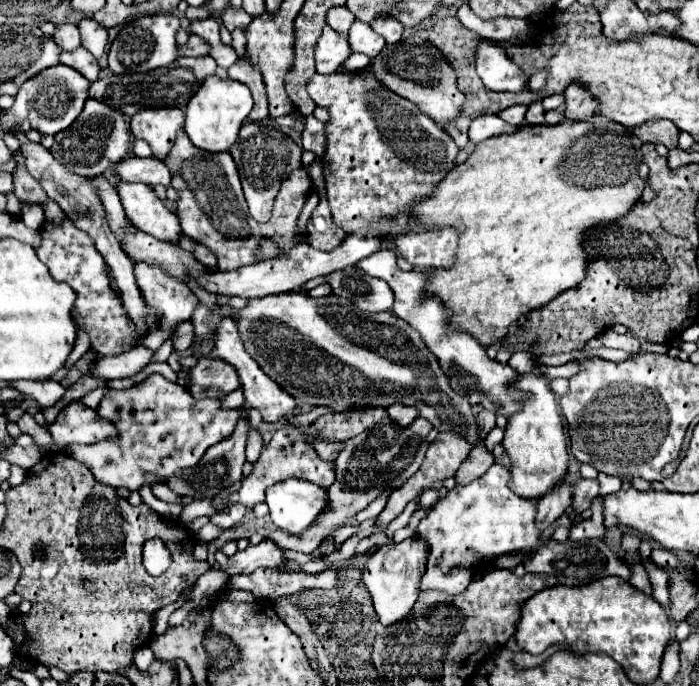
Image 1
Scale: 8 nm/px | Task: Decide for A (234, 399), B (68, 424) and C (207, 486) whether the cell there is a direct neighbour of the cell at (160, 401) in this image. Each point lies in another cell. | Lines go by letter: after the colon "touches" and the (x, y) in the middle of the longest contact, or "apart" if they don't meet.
A: touches (228, 408)
B: touches (97, 441)
C: touches (206, 451)

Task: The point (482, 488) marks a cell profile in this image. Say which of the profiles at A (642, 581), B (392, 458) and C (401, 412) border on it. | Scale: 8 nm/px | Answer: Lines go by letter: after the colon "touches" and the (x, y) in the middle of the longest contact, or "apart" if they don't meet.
A: touches (628, 567)
B: apart
C: apart

